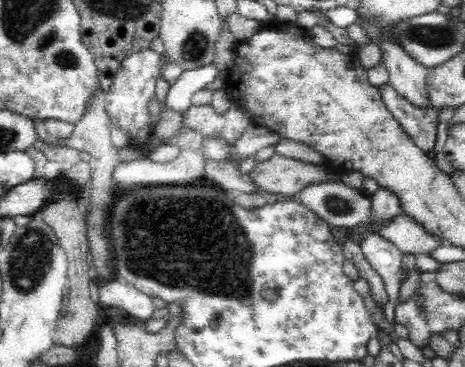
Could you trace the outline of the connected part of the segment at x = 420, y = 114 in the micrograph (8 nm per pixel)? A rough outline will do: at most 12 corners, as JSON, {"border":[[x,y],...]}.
{"border":[[387,82],[382,101],[419,149],[434,149],[437,109],[417,109]]}

